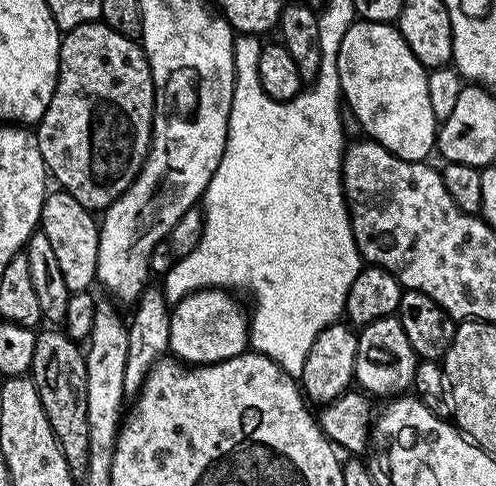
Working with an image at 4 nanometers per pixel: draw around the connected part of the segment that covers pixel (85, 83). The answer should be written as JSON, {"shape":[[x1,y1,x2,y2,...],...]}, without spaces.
{"shape":[[102,20,66,31,59,44,59,75,49,108,37,123,37,137,47,173,86,209,102,212,133,184,151,151,155,85,147,54,136,39,113,32]]}

